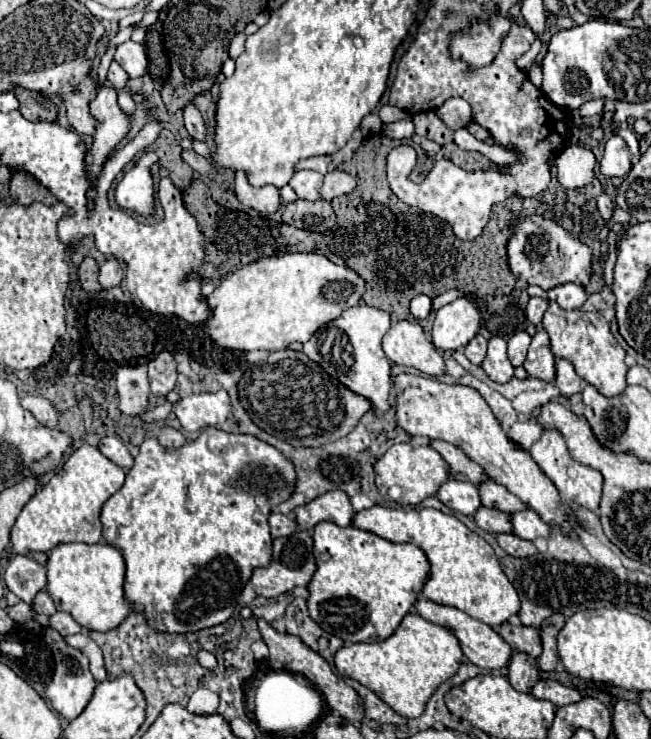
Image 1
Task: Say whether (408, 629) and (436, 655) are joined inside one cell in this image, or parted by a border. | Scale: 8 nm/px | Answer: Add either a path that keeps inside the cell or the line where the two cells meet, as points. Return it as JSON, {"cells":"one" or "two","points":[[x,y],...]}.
{"cells":"one","points":[[428,656]]}

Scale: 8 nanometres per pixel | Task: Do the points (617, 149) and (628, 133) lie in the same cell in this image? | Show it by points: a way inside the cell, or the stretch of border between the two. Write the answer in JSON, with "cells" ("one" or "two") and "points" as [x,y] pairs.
{"cells":"two","points":[[614,135],[621,136],[626,141],[626,144],[628,145],[628,149],[630,151],[630,155],[634,160]]}

